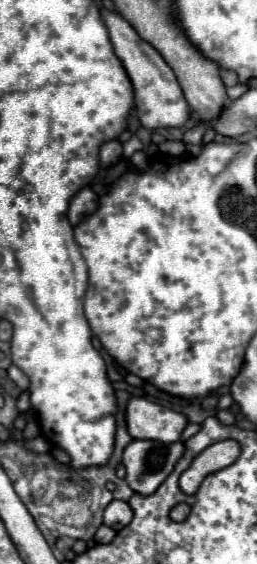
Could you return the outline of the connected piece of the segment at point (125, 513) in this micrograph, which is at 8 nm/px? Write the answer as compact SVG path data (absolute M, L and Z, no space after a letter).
M111 501L107 507L105 507L105 513L103 513L103 523L109 525L111 529L119 531L123 529L125 525L129 525L133 519L133 509L129 507L129 503L125 501Z

